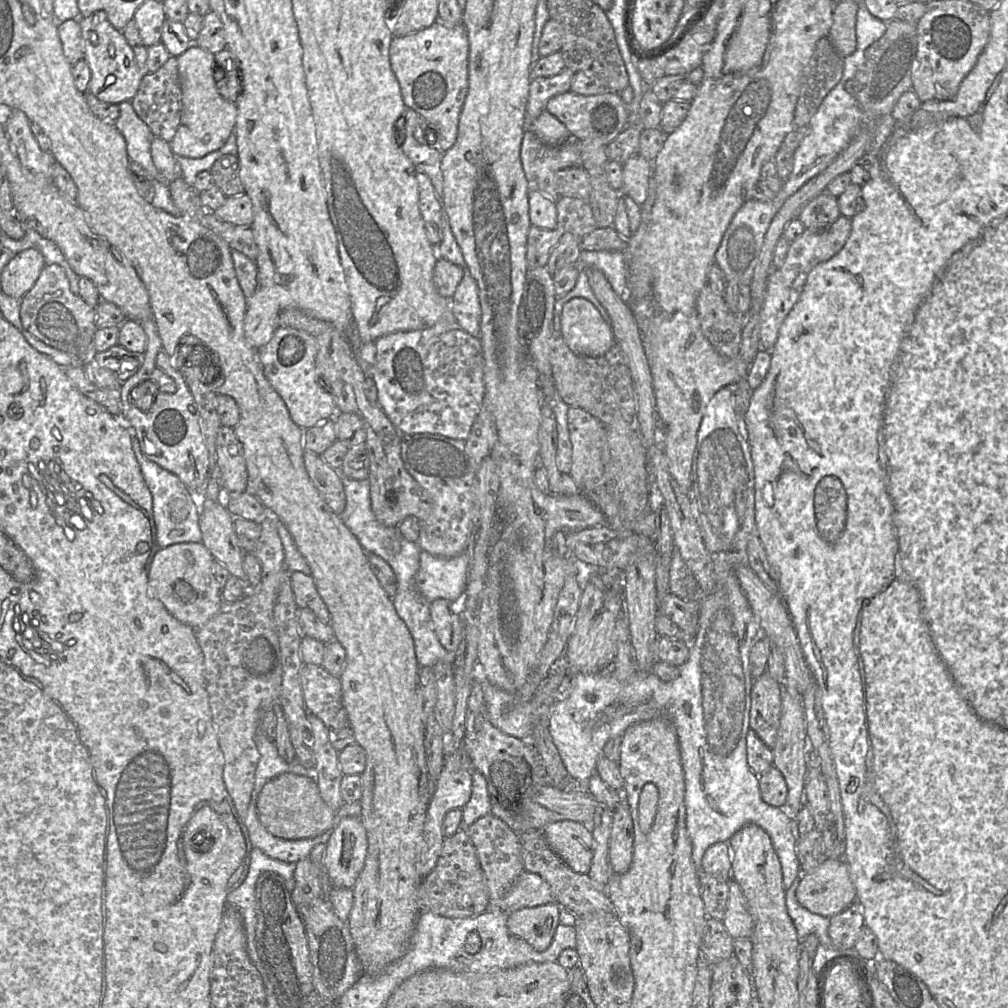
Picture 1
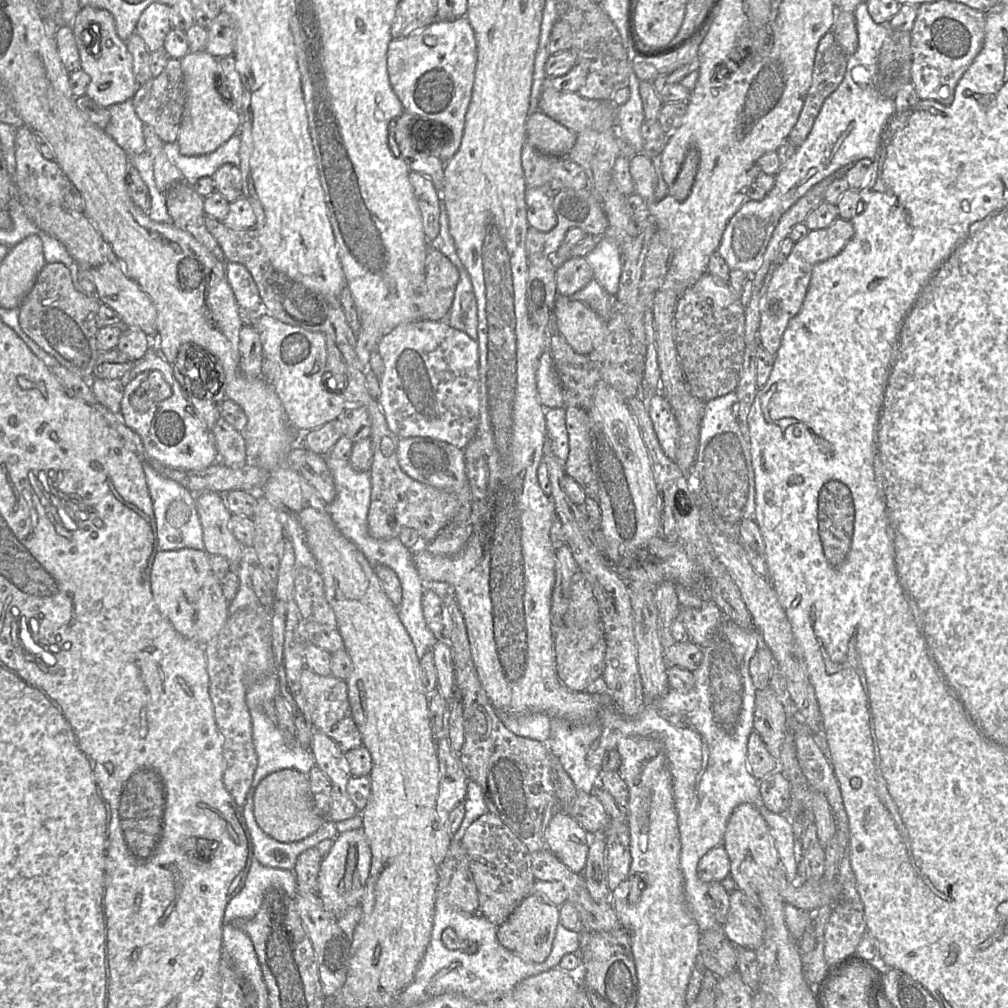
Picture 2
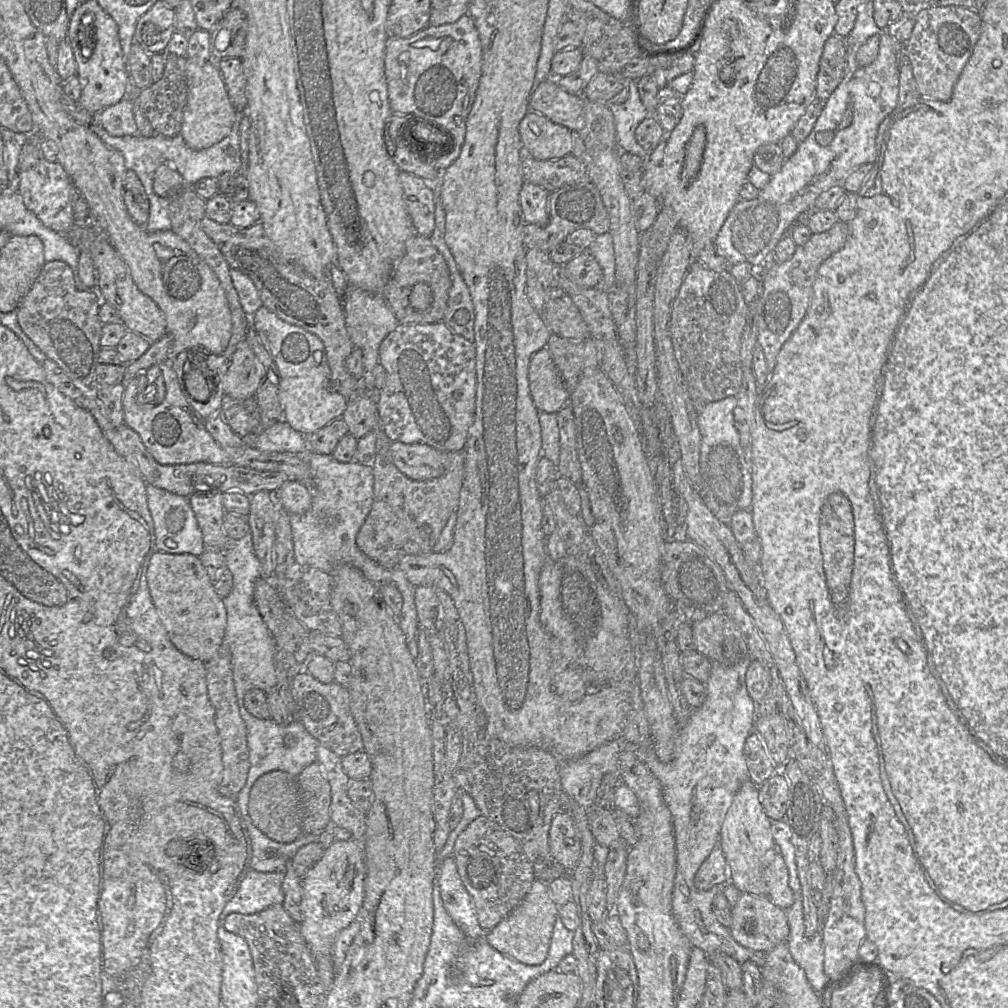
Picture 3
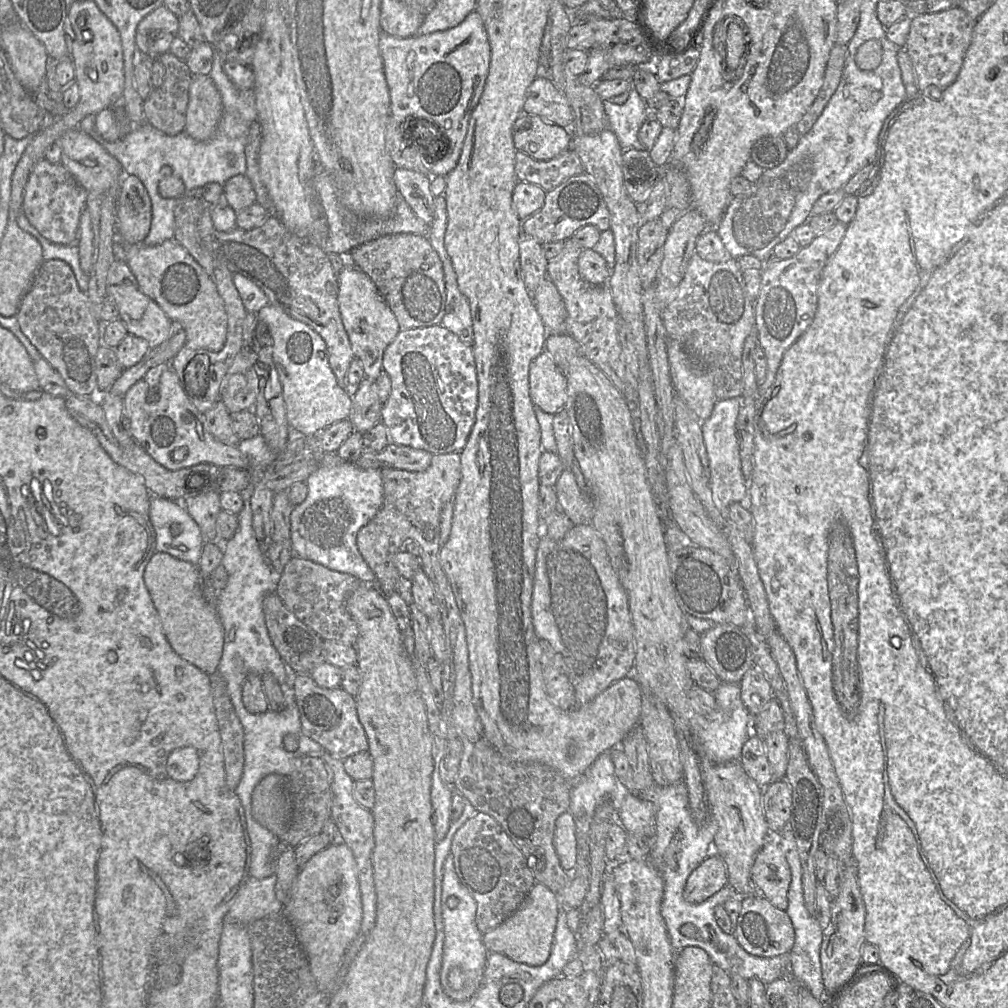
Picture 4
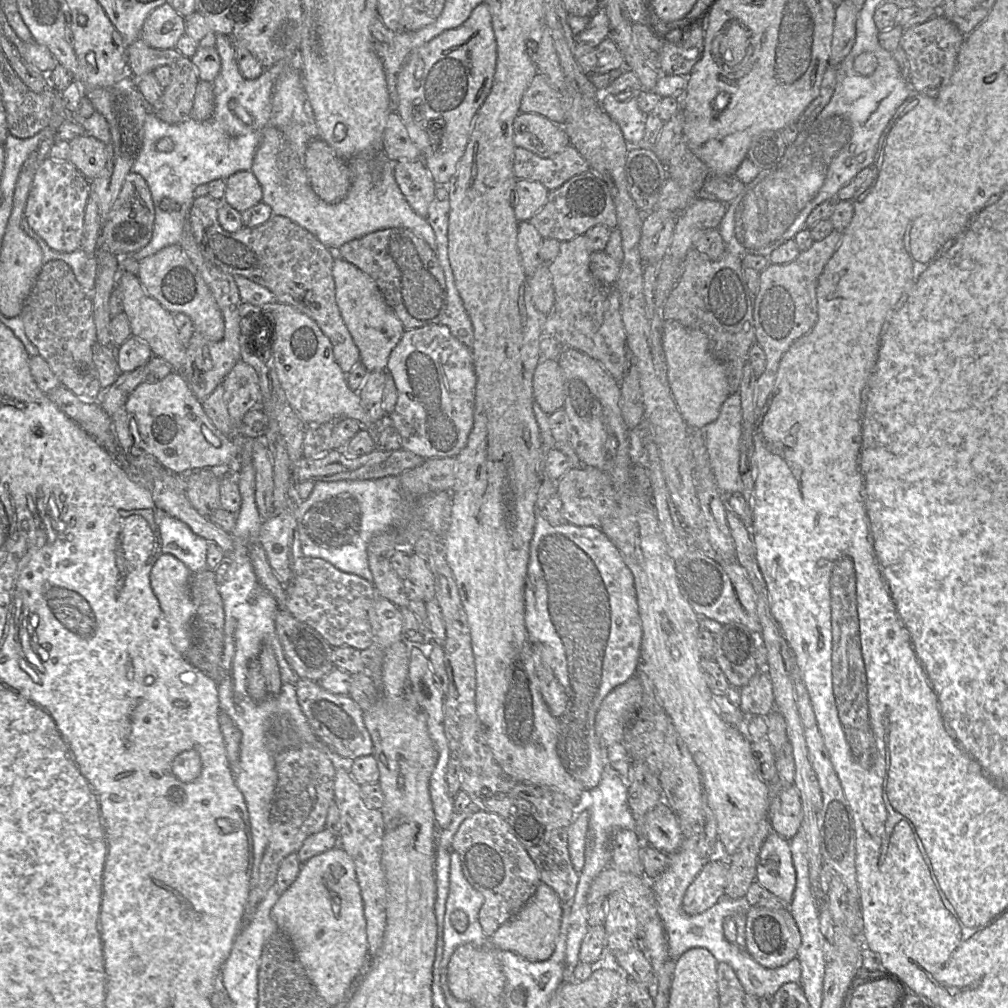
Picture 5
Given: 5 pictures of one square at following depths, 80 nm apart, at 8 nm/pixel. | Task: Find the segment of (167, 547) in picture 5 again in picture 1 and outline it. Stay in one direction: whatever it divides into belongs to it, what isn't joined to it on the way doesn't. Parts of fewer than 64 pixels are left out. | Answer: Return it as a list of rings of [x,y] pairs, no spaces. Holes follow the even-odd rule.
[[[132,435],[132,448],[144,480],[152,494],[157,546],[165,548],[184,542],[202,542],[202,533],[199,525],[200,499],[187,489],[178,476],[147,459],[143,455],[139,440],[135,435]]]

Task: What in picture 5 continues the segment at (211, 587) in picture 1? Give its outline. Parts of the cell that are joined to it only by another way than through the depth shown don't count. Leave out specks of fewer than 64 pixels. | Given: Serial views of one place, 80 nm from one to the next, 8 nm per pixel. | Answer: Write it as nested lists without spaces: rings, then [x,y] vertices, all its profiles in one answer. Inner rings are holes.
[[[162,553],[152,567],[150,582],[160,607],[168,622],[171,640],[175,648],[186,657],[193,645],[195,606],[190,594],[190,579],[194,574],[175,556]]]

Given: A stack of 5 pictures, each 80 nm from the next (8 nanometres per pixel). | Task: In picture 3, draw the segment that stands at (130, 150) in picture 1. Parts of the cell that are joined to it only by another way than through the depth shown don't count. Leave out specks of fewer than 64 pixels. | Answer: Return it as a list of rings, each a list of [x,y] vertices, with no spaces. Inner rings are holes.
[[[125,98],[103,109],[97,120],[103,129],[113,137],[135,135],[138,133],[133,114],[133,102]]]

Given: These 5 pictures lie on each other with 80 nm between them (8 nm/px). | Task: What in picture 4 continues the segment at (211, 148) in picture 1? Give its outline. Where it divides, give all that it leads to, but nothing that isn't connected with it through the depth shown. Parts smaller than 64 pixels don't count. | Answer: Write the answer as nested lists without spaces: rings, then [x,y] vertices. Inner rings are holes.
[[[192,75],[184,131],[196,141],[209,140],[221,119],[222,98],[209,75]]]

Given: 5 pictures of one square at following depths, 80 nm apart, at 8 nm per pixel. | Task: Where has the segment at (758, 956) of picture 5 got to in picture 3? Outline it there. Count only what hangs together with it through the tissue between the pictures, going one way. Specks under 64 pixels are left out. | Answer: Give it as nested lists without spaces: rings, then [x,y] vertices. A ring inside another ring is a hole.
[[[741,893],[731,912],[732,923],[730,933],[741,946],[752,951],[767,953],[779,943],[787,940],[789,924],[786,912],[771,903],[767,896]]]

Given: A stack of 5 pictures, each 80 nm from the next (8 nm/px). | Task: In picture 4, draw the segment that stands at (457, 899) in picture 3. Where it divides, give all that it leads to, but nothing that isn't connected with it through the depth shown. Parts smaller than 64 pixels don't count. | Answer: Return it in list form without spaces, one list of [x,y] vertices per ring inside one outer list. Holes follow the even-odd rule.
[[[452,854],[447,856],[443,867],[441,909],[445,930],[442,967],[440,973],[441,986],[444,992],[451,999],[461,1002],[468,1000],[475,990],[477,990],[482,984],[489,950],[483,942],[483,933],[478,929],[476,924],[477,903],[468,889],[459,880],[455,871]],[[451,896],[458,899],[458,904],[455,908],[448,907],[447,900]],[[456,966],[462,967],[466,976],[466,985],[461,990],[454,990],[448,979],[450,970]]]

